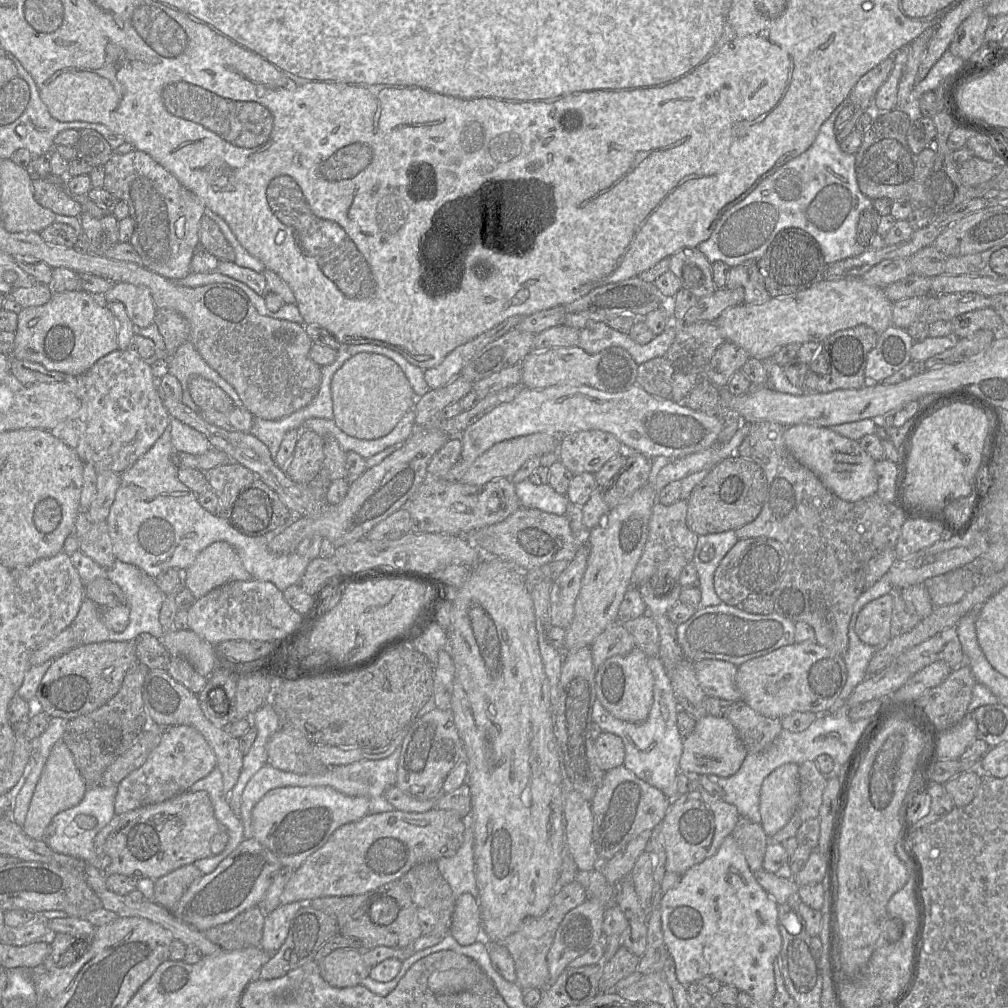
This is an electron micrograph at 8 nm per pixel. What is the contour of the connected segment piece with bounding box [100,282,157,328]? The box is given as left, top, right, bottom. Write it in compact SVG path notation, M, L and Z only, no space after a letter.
M125 282L114 283L113 287L100 297L100 300L104 304L123 303L135 328L145 328L154 322L157 307L150 290L144 286Z

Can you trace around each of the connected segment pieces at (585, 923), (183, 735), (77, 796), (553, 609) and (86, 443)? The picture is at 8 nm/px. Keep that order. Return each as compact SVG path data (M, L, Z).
M586 900L580 906L570 910L561 923L559 924L552 946L547 954L547 964L549 968L549 985L553 985L561 973L568 967L568 964L574 959L586 953L591 947L603 938L603 921L606 909L610 906L605 906L598 900Z
M187 725L167 727L160 743L152 750L145 763L118 784L114 802L115 814L122 815L184 793L195 782L206 777L215 766L215 754L200 732Z
M57 741L48 756L33 793L22 826L23 832L32 839L41 840L45 829L52 823L53 817L61 811L78 805L82 801L86 790L87 785L77 770L72 752L64 741Z
M588 544L581 545L568 567L553 582L550 590L550 622L567 629L574 619L574 606L587 568Z
M130 349L115 350L100 358L83 374L68 378L74 380L74 391L81 401L81 407L76 414L50 431L74 449L84 463L92 464L97 471L123 473L154 445L170 424L171 417L159 394L150 362Z

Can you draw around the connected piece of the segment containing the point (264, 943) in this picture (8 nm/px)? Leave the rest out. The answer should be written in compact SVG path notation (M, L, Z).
M302 903L280 904L270 913L265 914L260 947L268 954L279 950L287 938L289 927Z

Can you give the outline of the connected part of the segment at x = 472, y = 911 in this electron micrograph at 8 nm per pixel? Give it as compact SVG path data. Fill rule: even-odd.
M463 893L456 898L449 935L462 946L483 938L480 905L472 894Z

